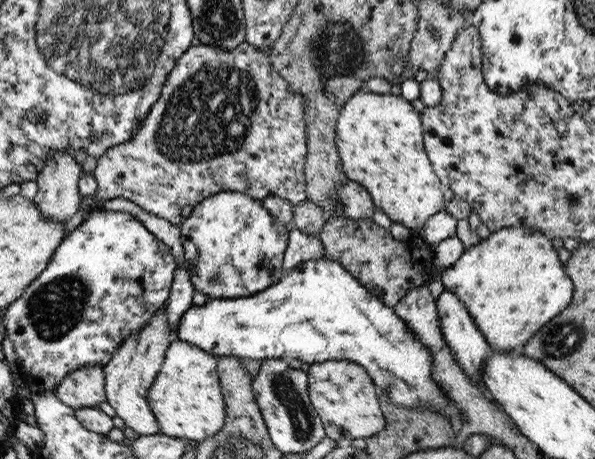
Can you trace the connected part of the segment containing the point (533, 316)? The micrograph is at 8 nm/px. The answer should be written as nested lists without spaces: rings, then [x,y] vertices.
[[[507,227],[490,233],[475,246],[465,249],[451,268],[436,272],[430,280],[441,280],[444,288],[453,292],[467,307],[477,328],[496,352],[522,350],[523,344],[549,320],[561,314],[573,298],[573,282],[559,262],[552,240],[541,231],[529,227]]]

